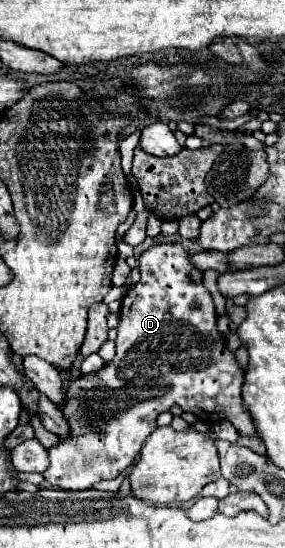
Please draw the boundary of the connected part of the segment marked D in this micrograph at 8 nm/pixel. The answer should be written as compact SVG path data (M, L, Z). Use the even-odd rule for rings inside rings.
M162 243L162 245L152 245L150 249L146 249L140 259L138 259L138 269L142 279L126 293L126 297L122 299L122 309L120 309L120 323L118 323L118 337L116 337L116 359L110 361L108 365L102 367L102 371L98 373L90 373L90 375L82 375L80 379L76 379L70 389L66 391L66 403L62 405L62 413L66 417L66 421L72 427L72 433L66 441L62 441L62 445L48 449L50 453L50 467L44 471L44 479L60 489L68 489L68 491L82 491L82 489L90 489L94 483L102 481L102 479L116 479L128 465L132 465L136 453L142 449L144 441L148 439L148 435L156 429L156 417L162 411L168 411L174 403L182 407L182 411L190 411L194 413L200 421L210 423L212 417L220 419L224 415L224 419L228 419L240 435L256 435L256 425L252 421L252 415L248 411L242 411L242 383L244 383L244 369L238 365L234 353L226 347L224 337L218 333L216 329L216 311L214 311L214 303L212 297L208 293L208 289L202 285L202 271L190 263L190 253L188 247L180 245L180 243Z

